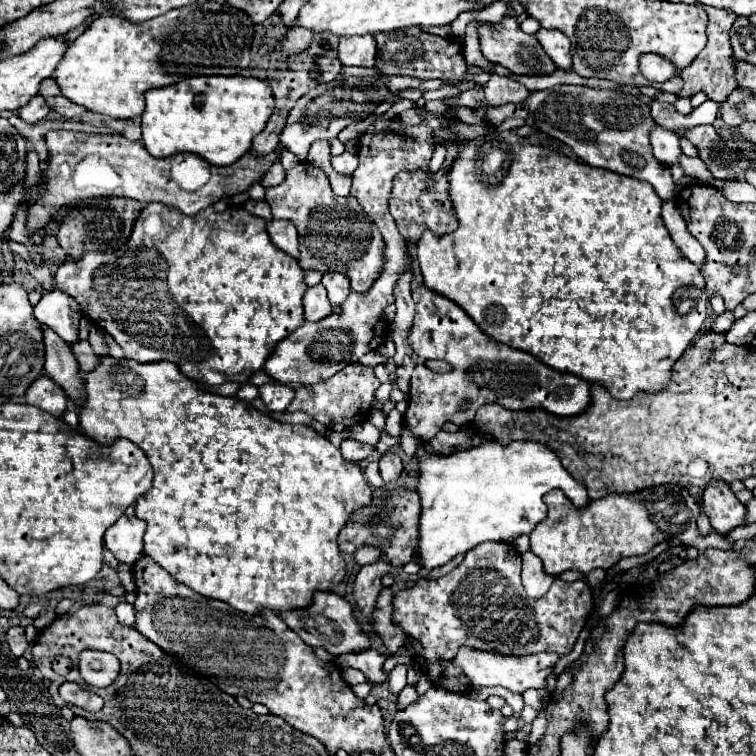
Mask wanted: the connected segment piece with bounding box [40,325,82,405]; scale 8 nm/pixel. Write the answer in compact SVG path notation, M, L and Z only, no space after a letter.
M42 327L42 335L44 335L44 347L46 347L46 363L44 363L44 373L54 379L66 393L68 397L72 397L78 405L78 395L82 395L82 385L78 383L78 363L70 351L70 345L62 343L62 339L58 339L58 335L54 335L54 331L50 327Z

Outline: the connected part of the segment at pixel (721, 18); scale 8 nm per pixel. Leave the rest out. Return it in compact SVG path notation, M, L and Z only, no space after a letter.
M702 5L702 7L708 13L708 29L706 29L708 43L698 53L698 57L678 73L684 79L684 87L678 93L678 97L692 97L694 93L704 91L708 95L708 99L714 99L714 101L720 103L722 99L726 99L738 87L738 83L734 79L732 47L730 47L730 27L732 27L736 15L728 9L718 9L718 7L708 7L708 5Z

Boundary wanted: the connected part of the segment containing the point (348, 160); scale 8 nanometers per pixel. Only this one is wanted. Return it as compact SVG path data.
M344 151L338 157L332 157L332 167L342 175L352 175L352 171L358 167L358 155Z

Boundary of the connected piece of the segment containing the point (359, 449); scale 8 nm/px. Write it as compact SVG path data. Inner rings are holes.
M344 439L342 445L340 445L340 451L342 451L342 457L346 461L364 461L368 457L374 455L374 447L368 445L368 443L360 443L360 441L354 441L354 439Z

